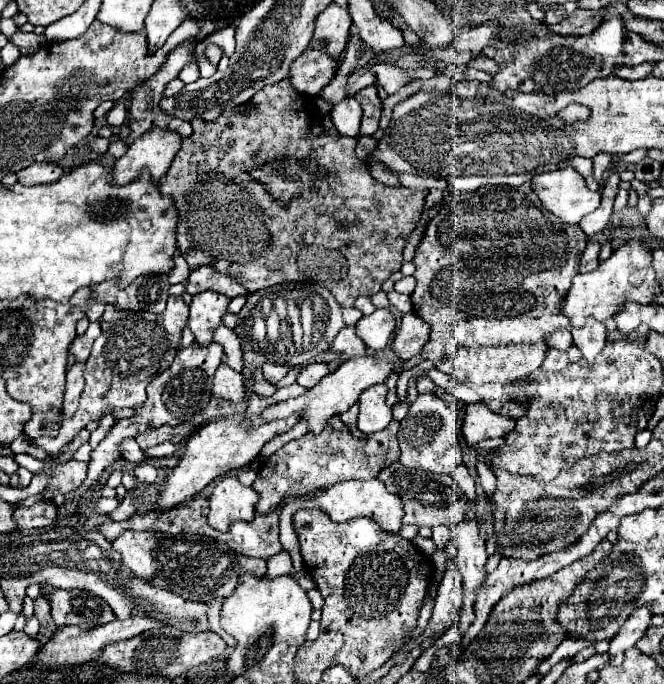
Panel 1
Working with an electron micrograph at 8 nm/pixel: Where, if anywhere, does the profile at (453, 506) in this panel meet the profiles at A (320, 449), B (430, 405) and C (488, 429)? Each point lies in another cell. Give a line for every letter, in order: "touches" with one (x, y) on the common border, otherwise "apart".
A: touches (385, 465)
B: touches (420, 469)
C: apart

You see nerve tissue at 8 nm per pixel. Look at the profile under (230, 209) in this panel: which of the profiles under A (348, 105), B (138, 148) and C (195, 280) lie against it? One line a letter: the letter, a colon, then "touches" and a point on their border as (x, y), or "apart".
A: touches (346, 136)
B: touches (171, 161)
C: touches (222, 273)

